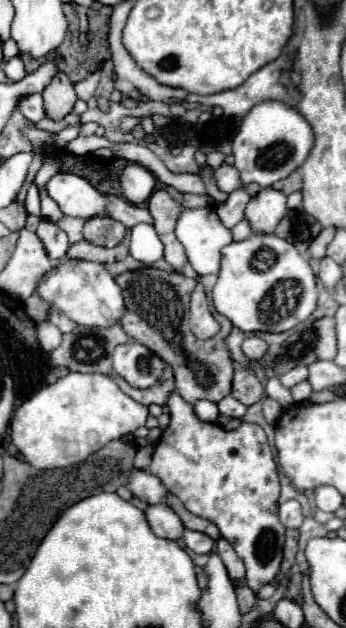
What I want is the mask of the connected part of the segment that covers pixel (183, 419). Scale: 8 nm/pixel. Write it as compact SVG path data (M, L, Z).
M170 392L166 406L170 408L170 424L162 432L150 468L148 472L158 476L162 484L168 488L168 492L176 494L188 512L206 518L214 522L226 538L236 554L242 558L246 566L246 584L258 592L262 584L268 584L276 578L280 572L280 562L282 562L282 548L284 548L284 532L286 528L278 520L278 496L280 496L280 480L278 480L278 470L276 462L272 456L272 450L268 446L266 434L258 424L242 422L236 430L228 432L220 424L212 422L202 422L198 420L194 408L186 404L178 392Z

